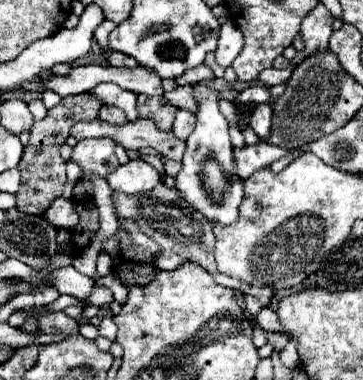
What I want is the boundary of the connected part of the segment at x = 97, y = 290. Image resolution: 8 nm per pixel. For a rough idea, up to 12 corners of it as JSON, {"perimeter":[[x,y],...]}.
{"perimeter":[[94,287],[86,299],[88,305],[104,307],[112,303],[112,291]]}

